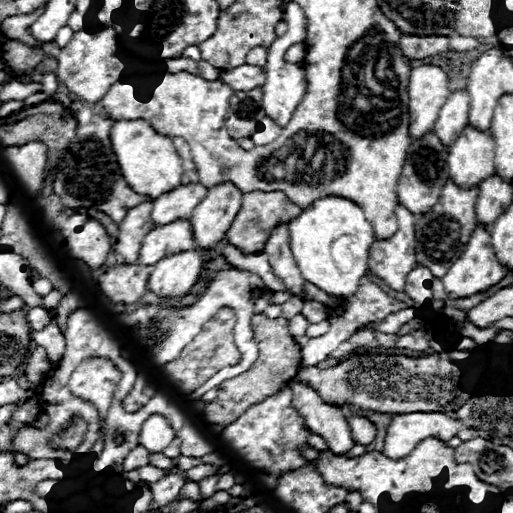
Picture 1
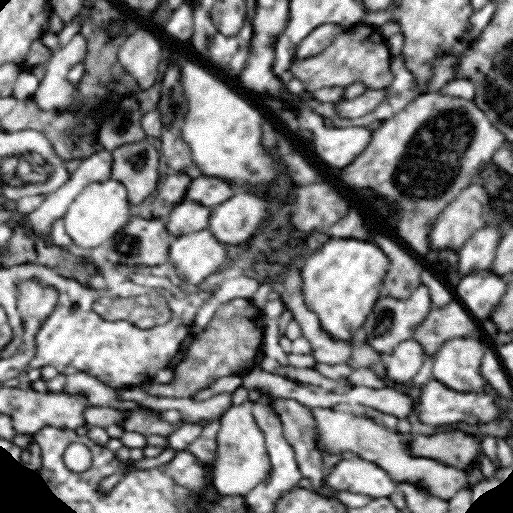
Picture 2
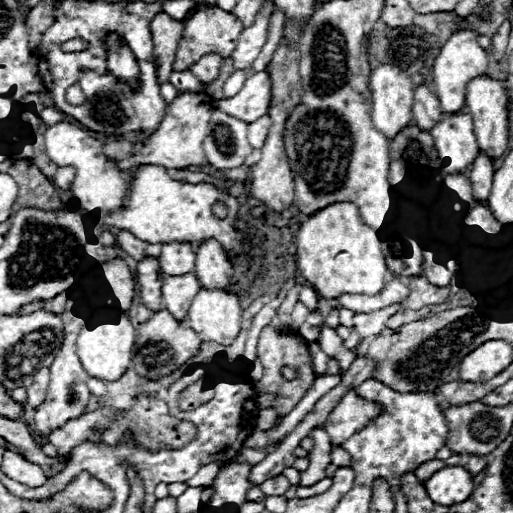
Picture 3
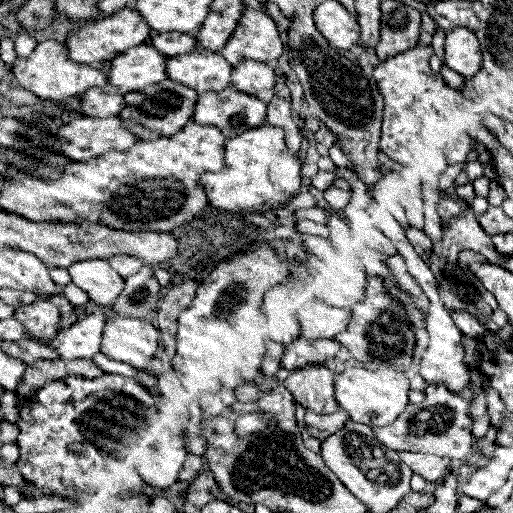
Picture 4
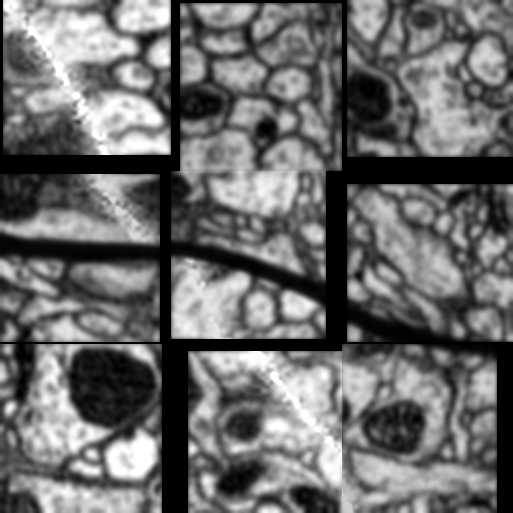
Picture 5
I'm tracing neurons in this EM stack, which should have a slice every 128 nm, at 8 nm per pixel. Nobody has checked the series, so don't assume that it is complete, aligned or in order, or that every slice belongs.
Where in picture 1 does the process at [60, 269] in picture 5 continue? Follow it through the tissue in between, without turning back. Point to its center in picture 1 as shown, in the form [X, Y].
[253, 19]

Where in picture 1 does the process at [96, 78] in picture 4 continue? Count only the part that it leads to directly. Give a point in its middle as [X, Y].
[491, 75]

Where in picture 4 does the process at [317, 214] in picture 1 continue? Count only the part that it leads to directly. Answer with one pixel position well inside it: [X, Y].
[261, 175]

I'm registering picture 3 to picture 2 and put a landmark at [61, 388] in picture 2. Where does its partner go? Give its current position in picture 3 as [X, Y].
[195, 490]

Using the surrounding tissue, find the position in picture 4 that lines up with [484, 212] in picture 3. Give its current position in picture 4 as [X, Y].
[186, 40]

